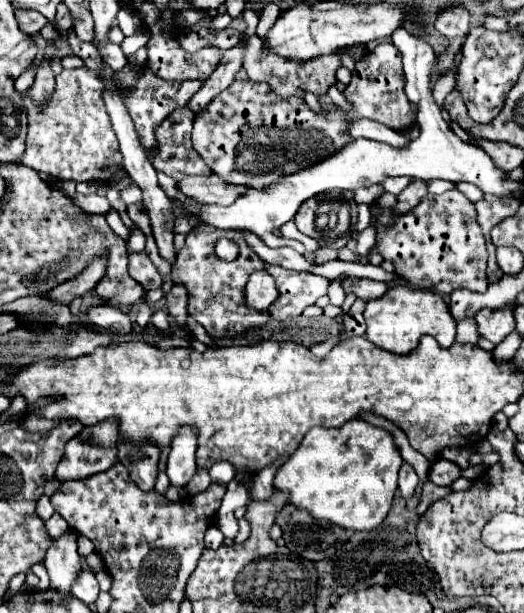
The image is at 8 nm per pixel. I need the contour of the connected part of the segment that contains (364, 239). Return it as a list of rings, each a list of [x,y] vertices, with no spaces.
[[[372,225],[368,229],[364,229],[360,235],[358,235],[358,249],[356,249],[356,255],[368,255],[368,251],[372,249],[374,245],[374,231],[372,231]]]

